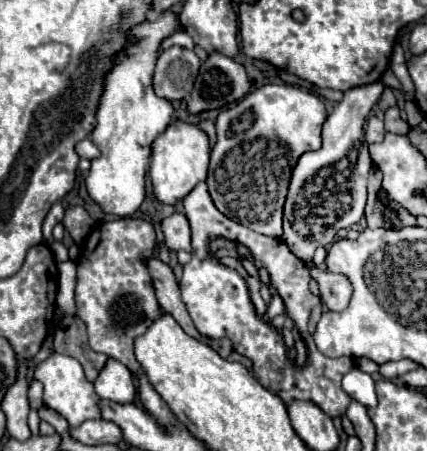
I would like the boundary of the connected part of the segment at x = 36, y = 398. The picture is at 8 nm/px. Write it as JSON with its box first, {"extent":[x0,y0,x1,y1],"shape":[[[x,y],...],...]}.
{"extent":[28,381,42,415],"shape":[[[32,381],[32,387],[28,389],[28,401],[30,401],[32,415],[34,415],[42,407],[42,385],[38,381]]]}

